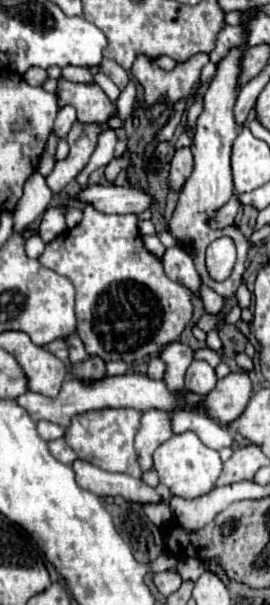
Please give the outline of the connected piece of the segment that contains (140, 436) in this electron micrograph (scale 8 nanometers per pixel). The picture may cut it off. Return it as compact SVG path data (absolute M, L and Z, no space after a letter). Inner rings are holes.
M149 409L141 417L139 433L135 435L135 449L139 455L139 465L143 471L153 467L153 451L173 435L171 415L161 409Z

